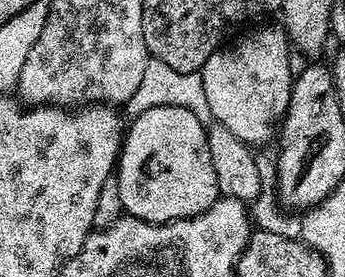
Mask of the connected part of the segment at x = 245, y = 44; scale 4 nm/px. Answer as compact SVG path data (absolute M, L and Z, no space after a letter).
M278 26L258 27L232 43L219 47L208 61L204 61L201 69L211 120L232 129L240 141L251 145L266 143L273 135L275 138L286 118L294 88L296 71L290 68L291 41L285 30Z

